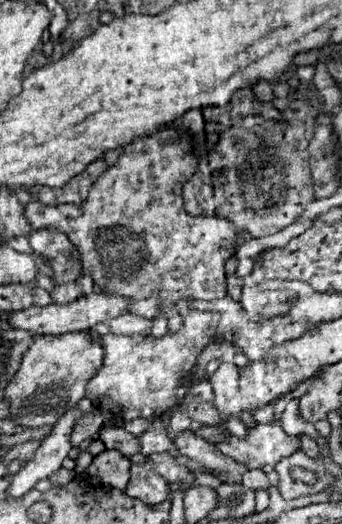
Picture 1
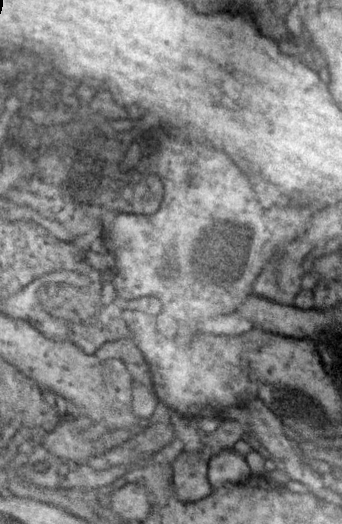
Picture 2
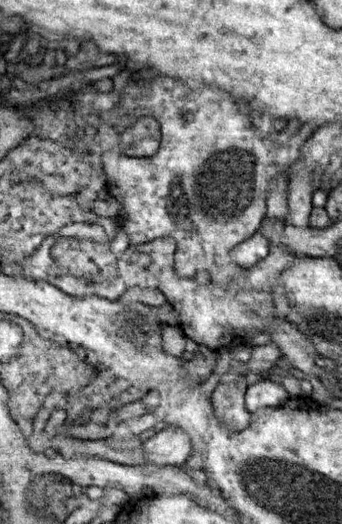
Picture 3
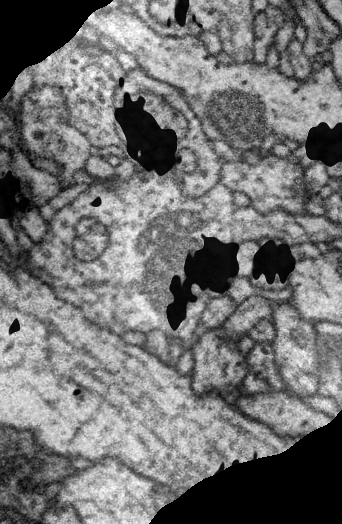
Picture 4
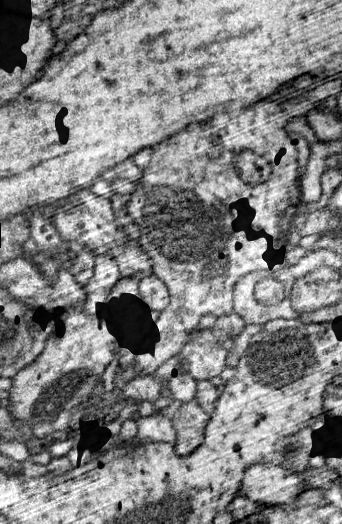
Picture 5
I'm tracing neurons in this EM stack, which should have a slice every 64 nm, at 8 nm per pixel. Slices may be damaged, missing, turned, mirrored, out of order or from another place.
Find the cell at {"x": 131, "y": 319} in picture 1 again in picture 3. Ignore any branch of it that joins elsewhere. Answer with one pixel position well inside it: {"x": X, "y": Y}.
{"x": 247, "y": 254}

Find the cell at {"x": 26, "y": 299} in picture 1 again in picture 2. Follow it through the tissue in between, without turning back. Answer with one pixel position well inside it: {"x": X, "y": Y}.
{"x": 328, "y": 295}

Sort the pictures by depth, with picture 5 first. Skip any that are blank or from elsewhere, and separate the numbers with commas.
5, 4, 3, 2, 1

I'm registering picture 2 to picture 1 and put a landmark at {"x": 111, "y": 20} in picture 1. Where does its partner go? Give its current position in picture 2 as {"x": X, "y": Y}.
{"x": 240, "y": 19}

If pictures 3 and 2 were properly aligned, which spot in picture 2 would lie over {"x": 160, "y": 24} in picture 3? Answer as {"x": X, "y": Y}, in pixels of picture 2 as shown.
{"x": 177, "y": 86}

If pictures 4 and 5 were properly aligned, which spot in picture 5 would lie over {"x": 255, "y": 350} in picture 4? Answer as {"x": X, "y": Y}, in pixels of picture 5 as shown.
{"x": 69, "y": 248}

